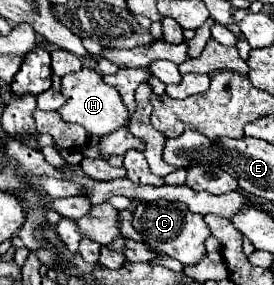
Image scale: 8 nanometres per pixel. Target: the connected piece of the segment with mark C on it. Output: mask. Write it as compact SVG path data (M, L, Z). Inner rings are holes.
M157 200L157 202L141 202L133 212L135 230L143 236L143 242L157 252L165 252L167 256L179 260L181 264L197 264L201 256L205 256L205 240L209 238L209 228L201 214L193 214L187 206Z

